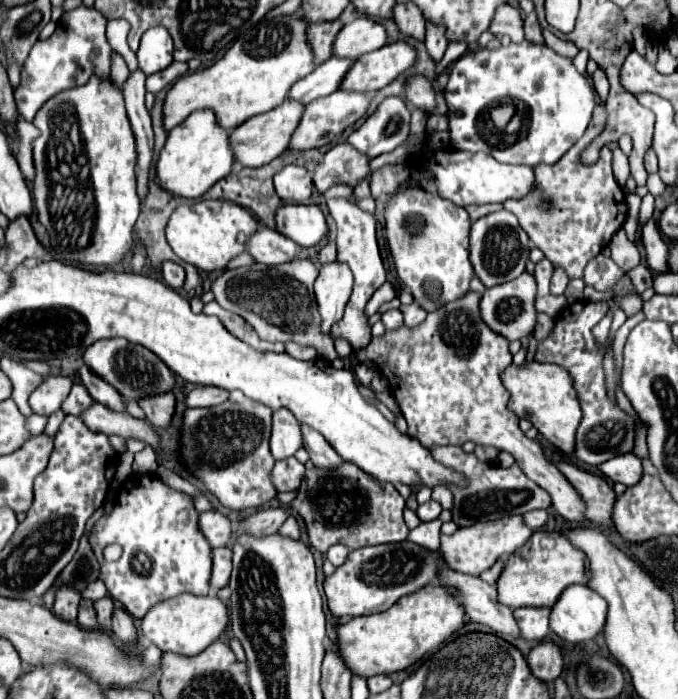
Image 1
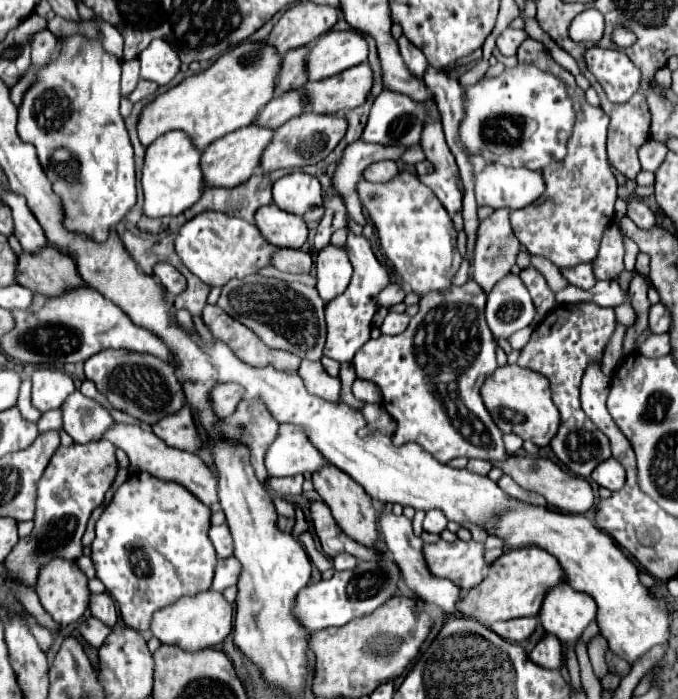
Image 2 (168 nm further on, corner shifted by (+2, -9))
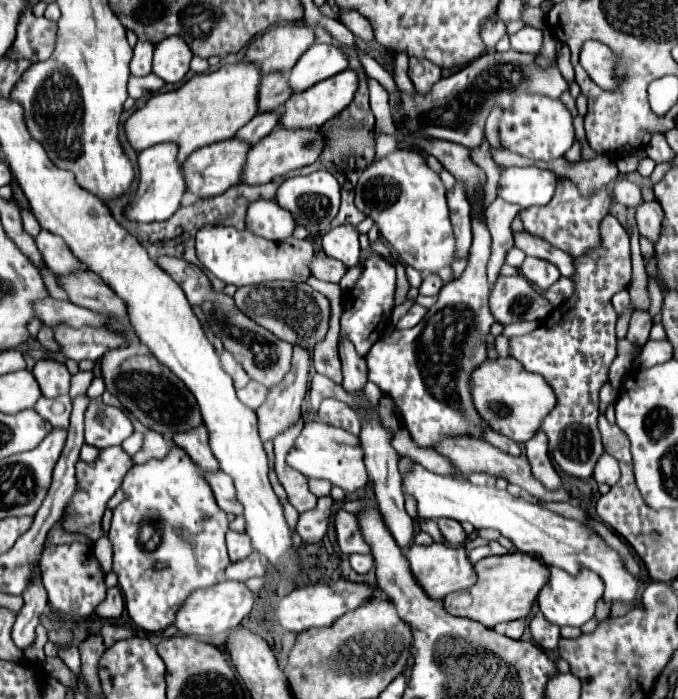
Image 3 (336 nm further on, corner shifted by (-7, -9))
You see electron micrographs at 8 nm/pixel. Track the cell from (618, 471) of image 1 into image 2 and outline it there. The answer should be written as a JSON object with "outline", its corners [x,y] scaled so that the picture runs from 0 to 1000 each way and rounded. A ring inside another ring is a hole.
{"outline":[[[895,657],[895,660],[889,660],[889,665],[878,668],[878,677],[872,677],[872,685],[881,694],[895,697],[898,702],[913,702],[922,691],[922,671],[913,660]]]}

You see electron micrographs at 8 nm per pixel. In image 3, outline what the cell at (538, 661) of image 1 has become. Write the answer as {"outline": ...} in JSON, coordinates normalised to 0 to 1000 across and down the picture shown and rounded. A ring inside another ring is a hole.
{"outline":[[[791,877],[791,883],[785,886],[782,906],[785,906],[788,917],[799,928],[808,928],[808,931],[823,928],[823,920],[826,920],[826,897],[817,894],[817,891],[811,891],[811,888],[805,888],[805,883],[799,877]]]}

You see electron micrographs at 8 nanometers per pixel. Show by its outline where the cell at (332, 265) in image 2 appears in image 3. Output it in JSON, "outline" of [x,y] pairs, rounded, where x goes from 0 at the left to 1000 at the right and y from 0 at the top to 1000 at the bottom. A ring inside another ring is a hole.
{"outline":[[[501,322],[487,328],[475,339],[475,356],[484,368],[499,371],[519,385],[531,376],[531,351],[528,351],[528,330],[519,322]]]}

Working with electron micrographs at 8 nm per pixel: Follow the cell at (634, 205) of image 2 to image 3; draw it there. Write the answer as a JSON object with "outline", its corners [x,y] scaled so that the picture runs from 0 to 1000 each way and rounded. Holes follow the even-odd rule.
{"outline":[[[912,256],[906,262],[906,273],[903,276],[906,276],[906,285],[914,288],[917,293],[923,293],[923,296],[935,296],[938,299],[938,296],[944,296],[950,290],[941,265],[935,265],[926,256]]]}

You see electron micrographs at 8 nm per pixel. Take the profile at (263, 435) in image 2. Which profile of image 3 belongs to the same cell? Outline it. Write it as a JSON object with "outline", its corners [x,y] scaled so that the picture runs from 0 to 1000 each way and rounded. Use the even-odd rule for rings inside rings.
{"outline":[[[434,496],[428,534],[416,542],[416,548],[395,557],[395,568],[392,568],[389,579],[383,579],[381,588],[378,588],[381,617],[383,617],[386,631],[401,631],[407,622],[419,619],[422,614],[428,614],[431,608],[437,608],[442,602],[442,597],[445,597],[445,571],[451,568],[451,557],[454,557],[454,531],[457,531],[457,508],[448,505],[448,499]]]}

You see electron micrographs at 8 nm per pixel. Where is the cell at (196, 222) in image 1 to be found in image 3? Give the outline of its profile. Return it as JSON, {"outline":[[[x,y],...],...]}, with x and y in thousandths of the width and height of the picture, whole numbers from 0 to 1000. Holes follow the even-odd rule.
{"outline":[[[301,322],[289,333],[289,365],[292,373],[324,402],[354,408],[381,408],[383,402],[451,402],[454,373],[466,365],[463,351],[454,342],[428,339],[425,345],[395,345],[363,328],[348,328],[342,322]]]}

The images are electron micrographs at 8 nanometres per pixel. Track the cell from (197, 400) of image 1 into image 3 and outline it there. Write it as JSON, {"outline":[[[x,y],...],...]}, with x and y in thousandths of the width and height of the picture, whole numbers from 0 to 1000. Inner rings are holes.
{"outline":[[[369,545],[363,554],[357,554],[357,557],[351,557],[348,562],[351,562],[351,571],[363,579],[363,582],[369,582],[369,585],[381,585],[386,577],[389,577],[389,568],[392,568],[392,554],[389,551],[383,551],[383,548],[378,548],[378,545]]]}

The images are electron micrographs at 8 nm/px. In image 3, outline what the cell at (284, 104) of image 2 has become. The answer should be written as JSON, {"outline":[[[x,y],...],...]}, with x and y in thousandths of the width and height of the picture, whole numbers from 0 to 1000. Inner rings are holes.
{"outline":[[[389,159],[389,162],[381,162],[366,179],[360,179],[348,196],[360,196],[363,202],[381,205],[386,196],[401,190],[410,179],[413,179],[413,162],[410,159]]]}

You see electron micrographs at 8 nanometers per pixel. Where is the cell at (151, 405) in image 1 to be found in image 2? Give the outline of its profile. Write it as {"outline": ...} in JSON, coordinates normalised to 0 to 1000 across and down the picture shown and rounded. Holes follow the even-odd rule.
{"outline":[[[276,579],[267,588],[237,599],[235,605],[229,605],[223,614],[249,639],[261,639],[261,642],[282,645],[282,648],[296,645],[296,637],[299,637],[296,622],[294,622],[288,602],[285,602],[285,591]]]}

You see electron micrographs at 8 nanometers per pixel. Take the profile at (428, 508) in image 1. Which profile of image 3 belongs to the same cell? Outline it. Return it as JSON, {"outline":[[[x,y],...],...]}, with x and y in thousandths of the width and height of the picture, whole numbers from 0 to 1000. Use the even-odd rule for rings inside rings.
{"outline":[[[649,742],[646,754],[649,754],[655,771],[661,771],[667,780],[676,780],[676,777],[681,777],[687,771],[687,763],[684,763],[684,757],[681,757],[681,751],[676,745]]]}

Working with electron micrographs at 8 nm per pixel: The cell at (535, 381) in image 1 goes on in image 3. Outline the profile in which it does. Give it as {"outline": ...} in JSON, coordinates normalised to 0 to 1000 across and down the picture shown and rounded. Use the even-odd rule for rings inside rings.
{"outline":[[[755,511],[717,516],[708,522],[708,528],[699,528],[696,568],[714,602],[720,602],[729,617],[758,628],[761,634],[776,634],[782,625],[788,625],[796,617],[802,597],[820,582],[820,565],[802,539],[776,531]]]}

